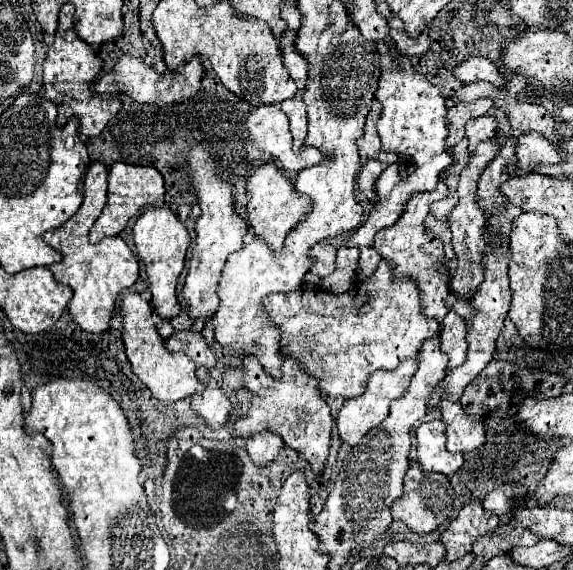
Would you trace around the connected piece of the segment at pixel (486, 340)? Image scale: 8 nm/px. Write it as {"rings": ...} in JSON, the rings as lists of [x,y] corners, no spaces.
{"rings":[[[486,236],[486,270],[484,270],[484,282],[478,286],[478,292],[472,298],[472,304],[476,306],[478,314],[468,322],[468,356],[466,362],[454,370],[448,372],[448,376],[434,388],[434,392],[428,398],[428,410],[438,408],[444,396],[450,396],[452,400],[460,400],[464,388],[486,368],[486,364],[492,360],[496,352],[496,338],[500,330],[504,328],[504,318],[510,310],[510,288],[508,288],[508,262],[510,262],[510,252],[508,252],[508,238],[502,242],[502,246],[492,246],[494,240]]]}

